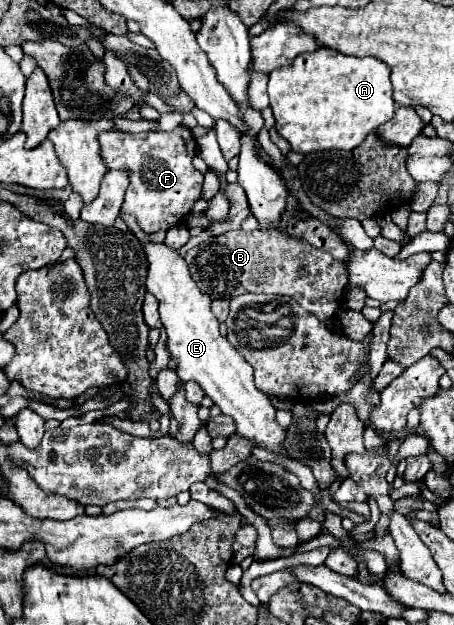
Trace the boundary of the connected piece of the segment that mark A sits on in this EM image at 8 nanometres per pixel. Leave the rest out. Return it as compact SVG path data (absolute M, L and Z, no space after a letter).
M321 47L313 53L301 53L295 57L293 65L275 69L269 75L269 99L271 109L275 115L275 129L277 133L291 143L295 153L311 153L311 151L325 151L325 149L355 149L363 143L363 139L387 123L393 117L395 103L393 103L393 87L391 87L391 69L375 59L375 57L351 57L343 55L335 49Z

